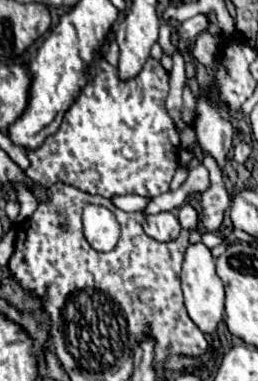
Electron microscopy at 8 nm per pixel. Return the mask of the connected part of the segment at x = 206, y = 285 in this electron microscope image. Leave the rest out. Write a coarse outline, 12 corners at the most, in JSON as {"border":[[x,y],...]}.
{"border":[[185,251],[181,285],[193,323],[215,335],[225,291],[211,251]]}

